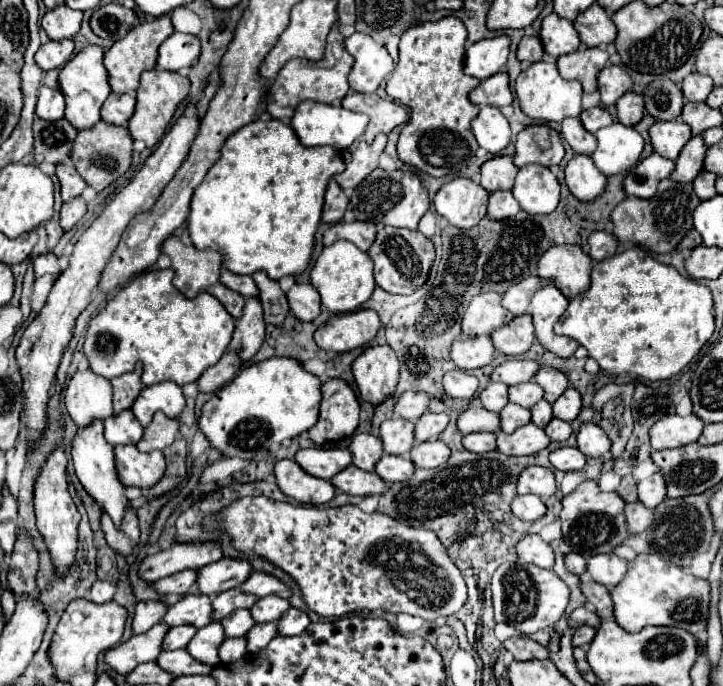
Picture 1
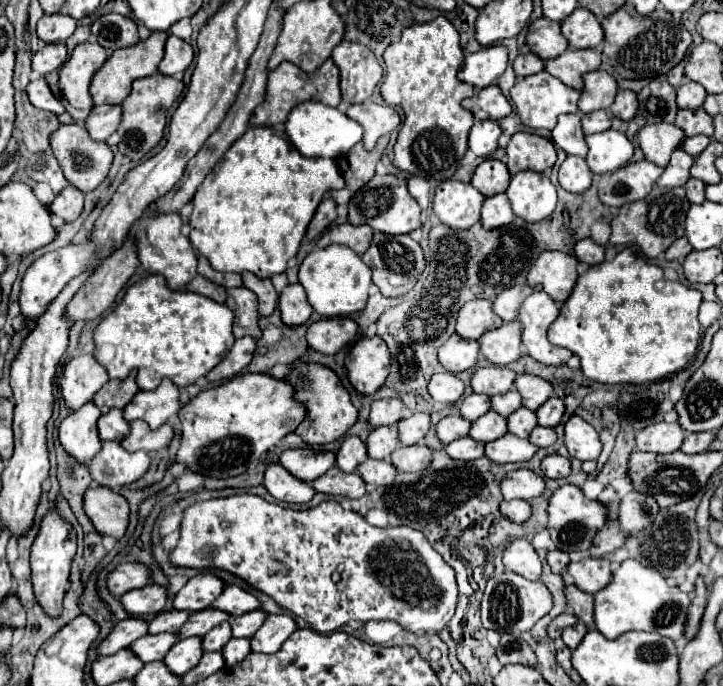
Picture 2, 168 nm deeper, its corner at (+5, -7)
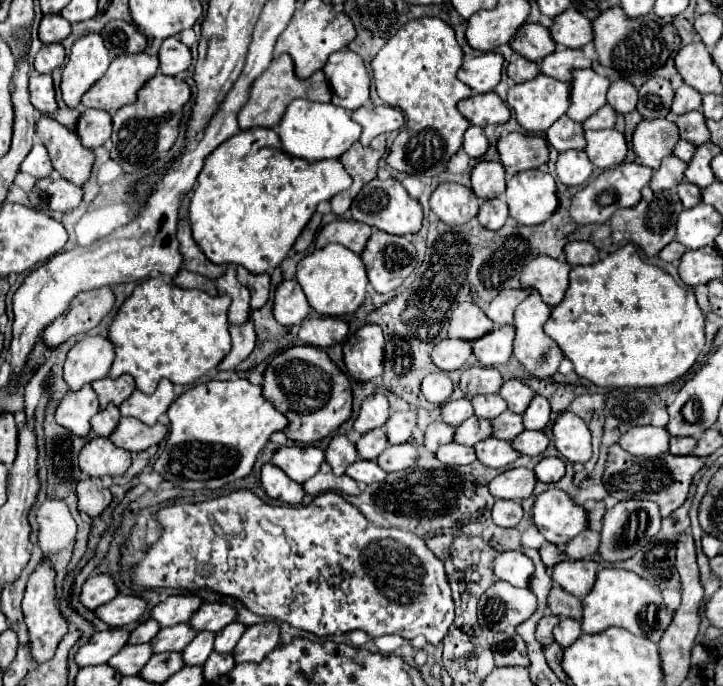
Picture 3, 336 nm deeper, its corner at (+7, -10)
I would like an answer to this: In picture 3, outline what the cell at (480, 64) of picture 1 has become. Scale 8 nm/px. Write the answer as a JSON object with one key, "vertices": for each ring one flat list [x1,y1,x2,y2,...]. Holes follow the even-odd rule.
{"vertices":[[496,52,480,54,472,60,464,60,462,68,458,70,458,80,468,84,478,94,492,92,500,82,502,64,504,64,504,58]]}

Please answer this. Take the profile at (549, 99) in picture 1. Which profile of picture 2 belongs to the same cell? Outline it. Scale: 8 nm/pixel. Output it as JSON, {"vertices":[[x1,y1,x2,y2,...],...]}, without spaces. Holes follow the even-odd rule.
{"vertices":[[540,71,540,73,534,73,534,75,518,79,518,83,510,89,510,97,512,97,514,105,516,105,520,121,526,127,532,127,532,129,554,129,558,115,576,113,578,111,580,91,564,85,562,81,558,81,550,73]]}

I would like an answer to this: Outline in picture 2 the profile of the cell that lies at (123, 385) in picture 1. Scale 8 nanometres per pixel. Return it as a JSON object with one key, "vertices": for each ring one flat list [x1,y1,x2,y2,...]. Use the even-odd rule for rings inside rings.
{"vertices":[[132,371,122,381,108,381,106,387,98,391,98,395,94,397,94,405,102,411,102,415,106,415,112,407,120,407,120,409,126,407,136,393,138,393,136,371]]}

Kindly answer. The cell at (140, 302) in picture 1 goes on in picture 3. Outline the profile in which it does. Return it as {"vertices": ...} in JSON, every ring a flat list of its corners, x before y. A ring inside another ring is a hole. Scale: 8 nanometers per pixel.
{"vertices":[[160,276,142,280,124,300,108,330,116,350,110,378,130,374,144,394,152,394,160,378,168,378,172,384,194,384,230,352,228,306,228,296,184,290,166,284]]}

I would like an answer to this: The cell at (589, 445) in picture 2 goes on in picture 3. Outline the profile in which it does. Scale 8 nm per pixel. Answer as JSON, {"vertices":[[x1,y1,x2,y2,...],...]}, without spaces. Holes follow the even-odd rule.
{"vertices":[[570,410,562,412,552,426,552,434,554,434,554,444,556,444,558,452,566,460,582,462,582,464,590,460,590,456,592,456,590,432,588,432,588,426,584,424,584,420,580,420,580,416,576,416]]}

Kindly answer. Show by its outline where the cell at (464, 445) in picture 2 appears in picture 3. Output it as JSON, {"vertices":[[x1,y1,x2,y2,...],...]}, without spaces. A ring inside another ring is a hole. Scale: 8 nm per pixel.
{"vertices":[[450,442,450,444,444,444,438,452,436,452,436,458,442,462,442,464,450,464,450,466,462,466,462,464,472,464,476,460,476,454,474,454,474,448,470,446,460,446,456,442]]}

